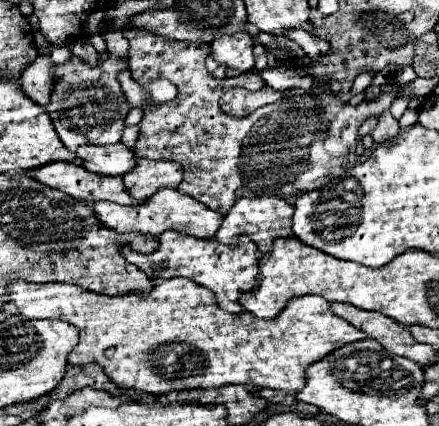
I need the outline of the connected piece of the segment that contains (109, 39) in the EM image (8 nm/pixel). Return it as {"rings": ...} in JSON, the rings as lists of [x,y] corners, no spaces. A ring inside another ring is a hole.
{"rings":[[[109,28],[109,32],[105,34],[105,42],[107,42],[107,52],[117,56],[117,58],[125,58],[127,56],[127,40],[121,36],[121,30]]]}

